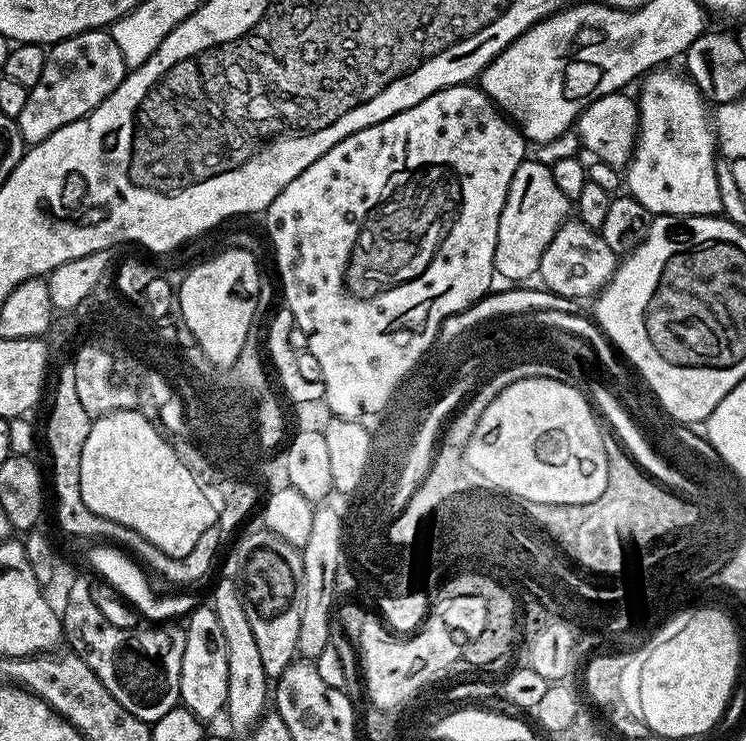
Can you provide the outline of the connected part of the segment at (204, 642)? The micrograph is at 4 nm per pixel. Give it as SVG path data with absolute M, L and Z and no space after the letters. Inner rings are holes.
M197 606L186 617L185 654L182 655L180 704L189 708L202 722L209 722L225 711L228 702L226 637L218 623L218 614L210 606Z

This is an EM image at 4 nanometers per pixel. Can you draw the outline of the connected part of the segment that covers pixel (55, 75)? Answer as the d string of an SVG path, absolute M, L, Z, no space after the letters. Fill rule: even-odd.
M96 29L51 45L42 77L29 89L25 109L16 117L27 145L40 144L55 130L80 120L98 107L125 79L128 67L109 31Z

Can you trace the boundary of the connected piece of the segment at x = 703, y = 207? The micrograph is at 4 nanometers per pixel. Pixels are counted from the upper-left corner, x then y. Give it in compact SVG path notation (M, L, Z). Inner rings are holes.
M664 66L643 77L644 89L638 95L640 131L632 160L626 169L626 192L652 212L653 217L719 216L722 213L722 198L718 194L716 173L718 145L713 121L709 119L710 108L696 83L688 79L683 71L671 72L670 69Z

